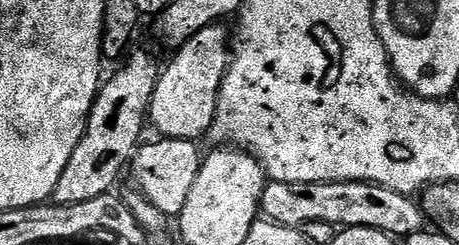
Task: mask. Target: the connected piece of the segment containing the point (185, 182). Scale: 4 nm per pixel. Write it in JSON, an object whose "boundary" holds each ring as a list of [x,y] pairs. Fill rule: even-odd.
{"boundary":[[[155,138],[152,144],[144,143],[135,153],[129,168],[135,171],[134,187],[143,192],[145,198],[170,218],[177,218],[181,210],[185,210],[185,201],[189,198],[189,190],[193,190],[193,182],[197,182],[201,163],[200,145],[194,140],[168,140]]]}

